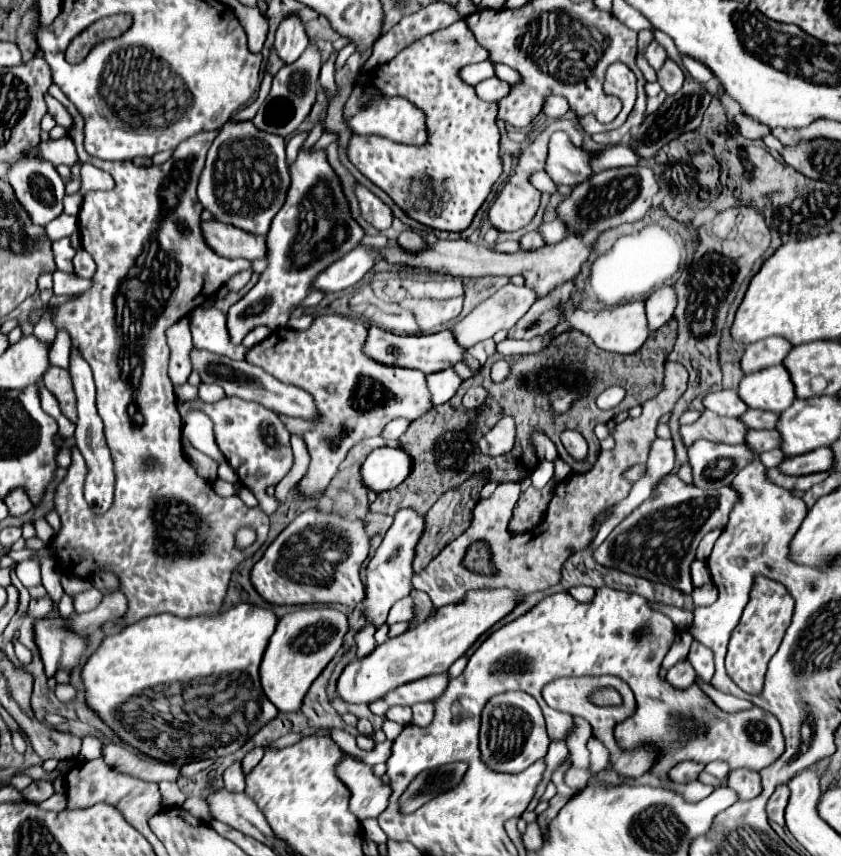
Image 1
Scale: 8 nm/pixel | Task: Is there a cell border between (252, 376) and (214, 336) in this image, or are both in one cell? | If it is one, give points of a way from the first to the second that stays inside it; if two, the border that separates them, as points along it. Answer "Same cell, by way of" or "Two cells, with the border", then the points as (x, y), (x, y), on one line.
Two cells, with the border (193, 347), (213, 351), (214, 353), (219, 353), (220, 355), (226, 355), (226, 357), (234, 359), (235, 361), (239, 361), (243, 358)

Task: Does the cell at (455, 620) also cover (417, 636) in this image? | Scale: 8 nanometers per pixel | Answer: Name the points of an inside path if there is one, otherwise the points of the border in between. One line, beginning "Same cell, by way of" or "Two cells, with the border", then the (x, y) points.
Same cell, by way of (436, 628)

